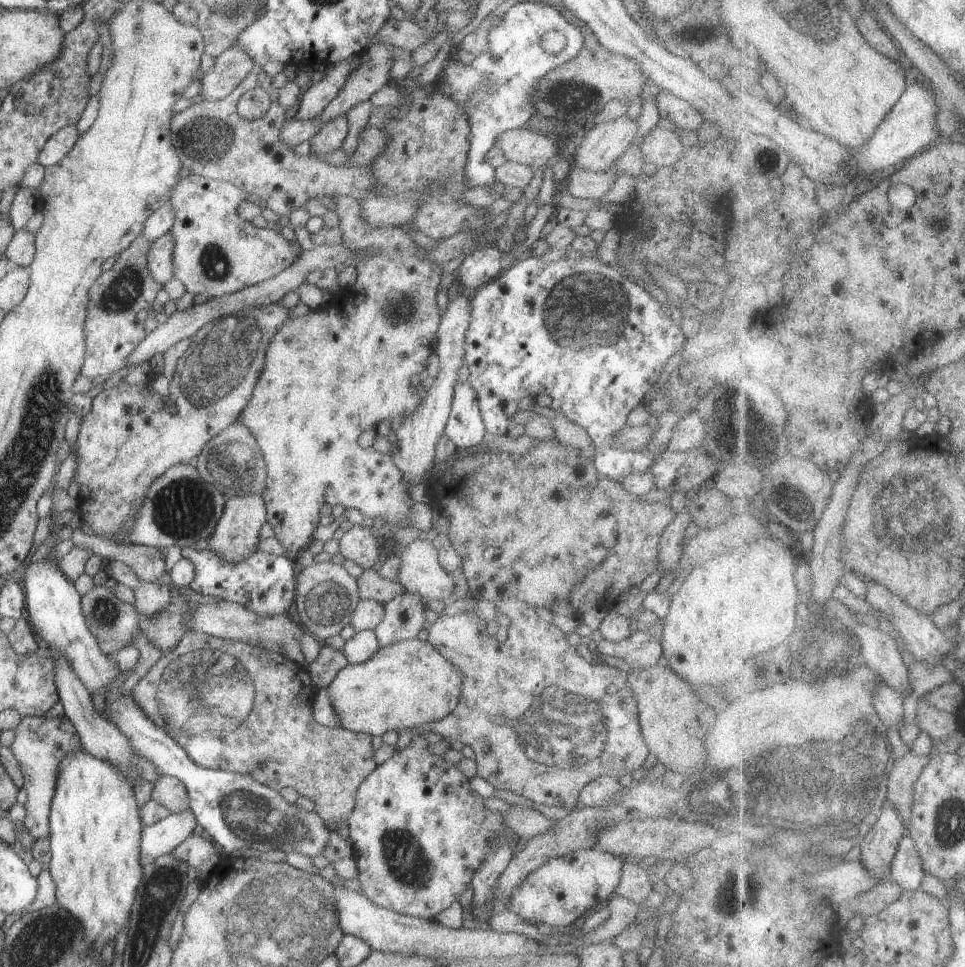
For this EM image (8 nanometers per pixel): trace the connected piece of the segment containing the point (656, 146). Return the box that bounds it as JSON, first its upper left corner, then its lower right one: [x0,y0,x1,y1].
[642,127,684,167]

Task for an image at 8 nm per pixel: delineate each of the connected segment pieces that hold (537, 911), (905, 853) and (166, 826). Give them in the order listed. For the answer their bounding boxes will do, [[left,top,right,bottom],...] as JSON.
[[507,847,623,933],[892,834,927,890],[141,810,197,862]]

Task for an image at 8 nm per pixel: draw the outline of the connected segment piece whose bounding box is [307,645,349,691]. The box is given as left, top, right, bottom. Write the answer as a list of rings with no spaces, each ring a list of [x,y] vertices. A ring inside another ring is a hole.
[[[325,645],[320,655],[307,668],[313,687],[316,690],[327,688],[332,680],[349,663],[342,652],[334,650],[329,645]]]

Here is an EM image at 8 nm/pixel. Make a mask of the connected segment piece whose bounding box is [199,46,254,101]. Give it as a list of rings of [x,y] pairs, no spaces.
[[[239,47],[226,49],[216,63],[204,74],[200,97],[208,101],[224,99],[252,71],[254,62]]]

